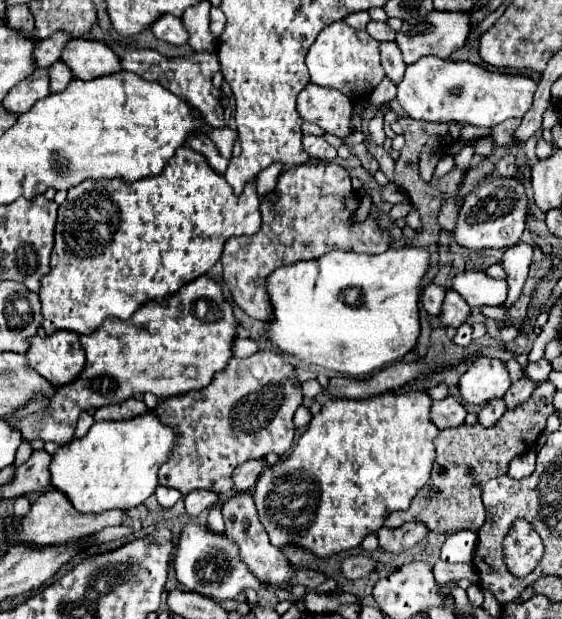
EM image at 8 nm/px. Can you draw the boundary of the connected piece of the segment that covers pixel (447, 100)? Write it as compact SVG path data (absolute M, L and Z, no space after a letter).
M420 59L406 67L406 75L398 85L398 101L412 119L430 121L430 123L468 123L474 127L494 127L510 117L524 117L524 113L532 107L532 97L536 91L536 83L524 75L508 75L488 71L484 67L472 65L468 61L446 61L446 59Z

